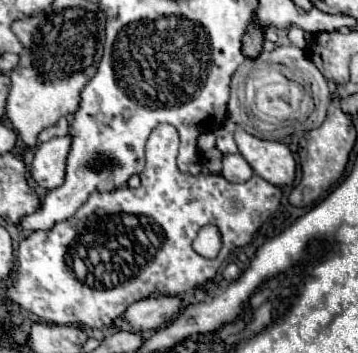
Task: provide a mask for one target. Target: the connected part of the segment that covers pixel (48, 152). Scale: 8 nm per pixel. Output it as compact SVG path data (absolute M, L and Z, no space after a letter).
M70 136L52 138L36 148L34 160L30 164L30 176L40 188L52 190L64 182L68 148L70 148Z

